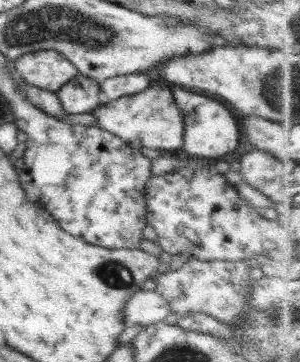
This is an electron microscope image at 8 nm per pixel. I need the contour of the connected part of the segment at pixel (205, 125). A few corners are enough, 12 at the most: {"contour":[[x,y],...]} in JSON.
{"contour":[[173,88],[183,112],[181,149],[223,160],[239,146],[227,106]]}

